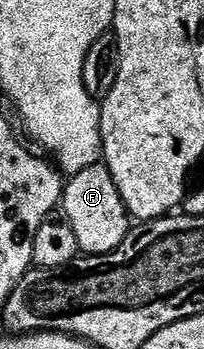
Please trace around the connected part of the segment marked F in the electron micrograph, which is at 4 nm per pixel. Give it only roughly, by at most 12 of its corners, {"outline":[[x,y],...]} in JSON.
{"outline":[[104,164],[63,186],[64,221],[82,255],[106,254],[131,215]]}

